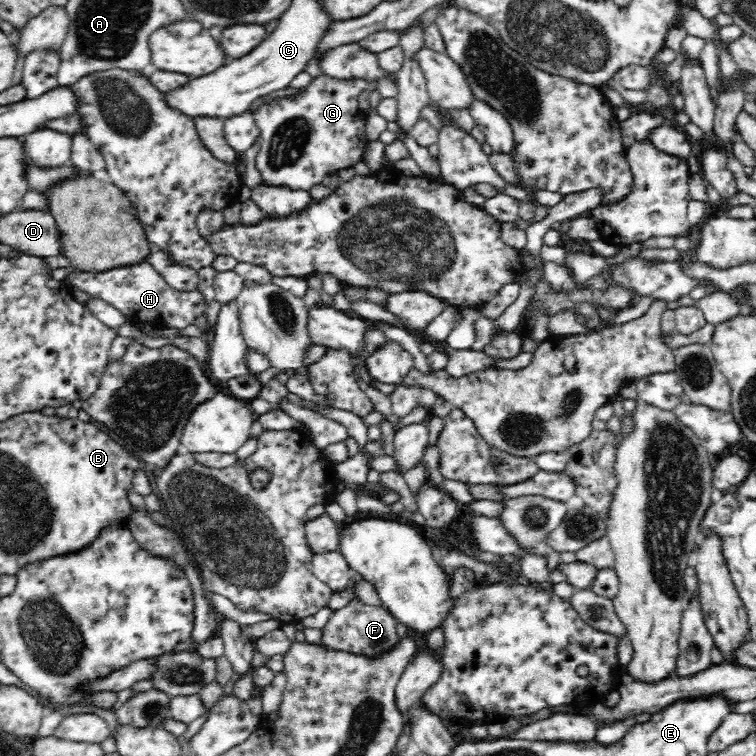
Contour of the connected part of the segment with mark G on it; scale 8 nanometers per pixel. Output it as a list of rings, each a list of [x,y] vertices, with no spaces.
[[[318,76],[318,78],[314,78],[314,80],[312,80],[312,82],[304,88],[304,92],[302,92],[302,94],[298,94],[298,96],[284,96],[284,98],[276,98],[275,100],[272,100],[272,102],[264,103],[252,112],[259,132],[258,141],[260,144],[260,150],[256,156],[256,170],[258,170],[258,172],[260,172],[260,176],[262,176],[262,180],[264,181],[262,185],[270,188],[290,188],[291,190],[308,191],[314,186],[322,184],[326,176],[333,175],[338,171],[349,167],[354,167],[357,162],[362,161],[364,151],[368,146],[369,140],[366,136],[367,116],[364,110],[360,110],[358,96],[360,96],[360,92],[363,90],[372,89],[373,85],[374,83],[368,81],[368,78],[366,77],[338,78]]]

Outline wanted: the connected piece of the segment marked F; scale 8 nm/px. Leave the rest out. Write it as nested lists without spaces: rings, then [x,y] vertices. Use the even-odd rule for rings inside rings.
[[[352,600],[348,606],[334,610],[326,626],[320,630],[320,646],[325,651],[348,652],[364,656],[368,660],[380,660],[388,652],[395,651],[401,641],[397,631],[398,620],[383,605],[364,604],[361,600]]]

